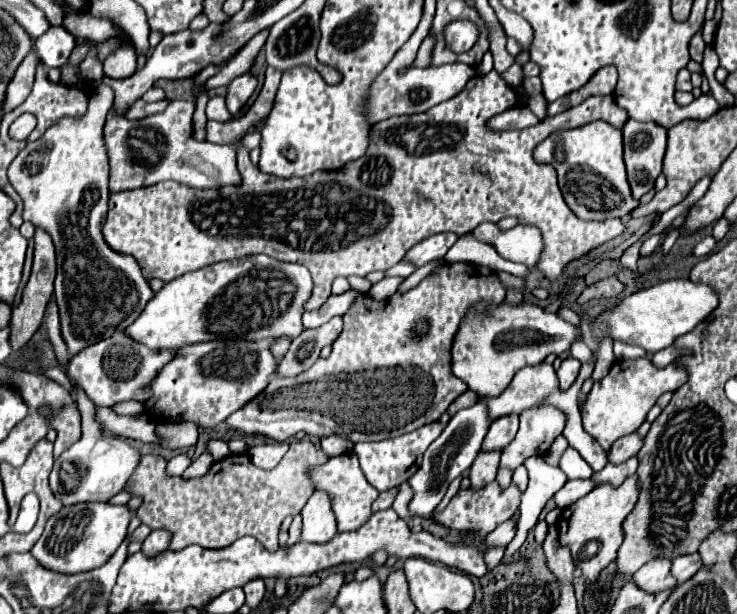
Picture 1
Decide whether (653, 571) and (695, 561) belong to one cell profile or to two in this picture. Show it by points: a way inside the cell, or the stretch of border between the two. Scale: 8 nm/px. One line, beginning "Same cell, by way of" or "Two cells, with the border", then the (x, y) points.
Two cells, with the border (672, 561), (671, 571), (673, 577), (676, 577), (677, 583)

